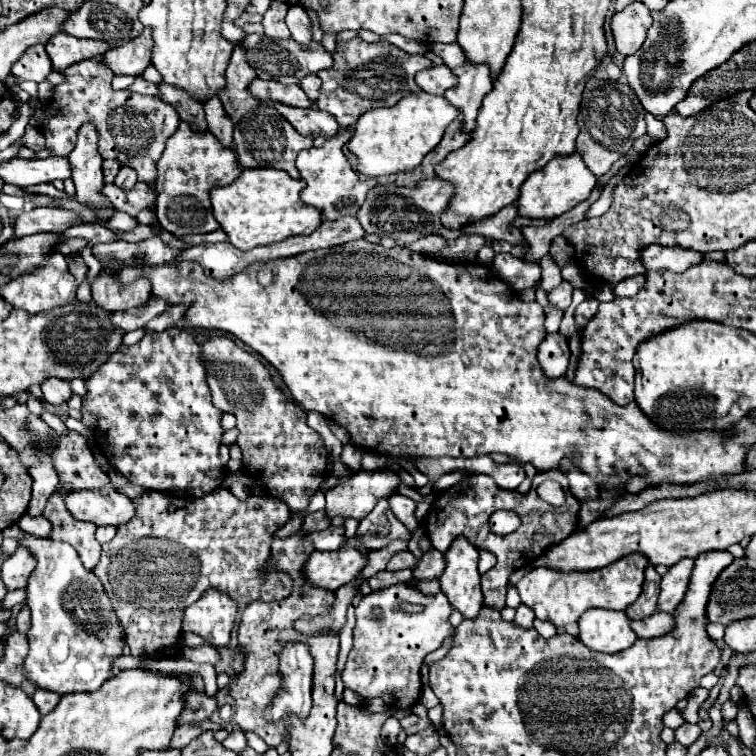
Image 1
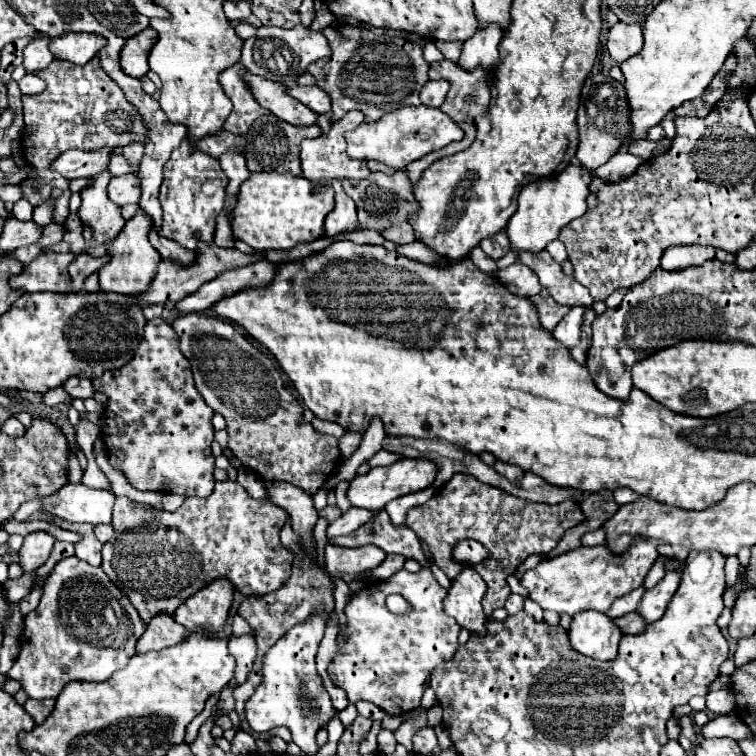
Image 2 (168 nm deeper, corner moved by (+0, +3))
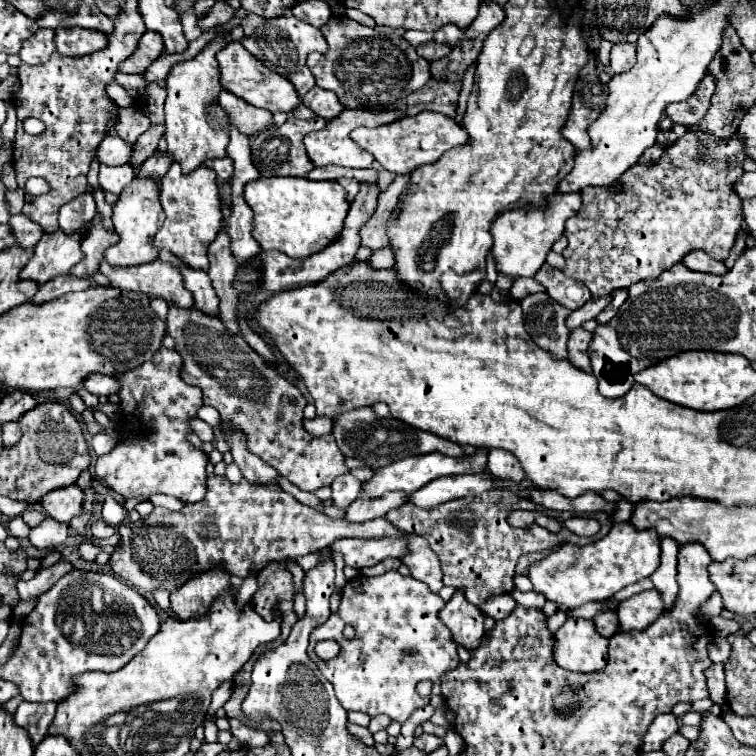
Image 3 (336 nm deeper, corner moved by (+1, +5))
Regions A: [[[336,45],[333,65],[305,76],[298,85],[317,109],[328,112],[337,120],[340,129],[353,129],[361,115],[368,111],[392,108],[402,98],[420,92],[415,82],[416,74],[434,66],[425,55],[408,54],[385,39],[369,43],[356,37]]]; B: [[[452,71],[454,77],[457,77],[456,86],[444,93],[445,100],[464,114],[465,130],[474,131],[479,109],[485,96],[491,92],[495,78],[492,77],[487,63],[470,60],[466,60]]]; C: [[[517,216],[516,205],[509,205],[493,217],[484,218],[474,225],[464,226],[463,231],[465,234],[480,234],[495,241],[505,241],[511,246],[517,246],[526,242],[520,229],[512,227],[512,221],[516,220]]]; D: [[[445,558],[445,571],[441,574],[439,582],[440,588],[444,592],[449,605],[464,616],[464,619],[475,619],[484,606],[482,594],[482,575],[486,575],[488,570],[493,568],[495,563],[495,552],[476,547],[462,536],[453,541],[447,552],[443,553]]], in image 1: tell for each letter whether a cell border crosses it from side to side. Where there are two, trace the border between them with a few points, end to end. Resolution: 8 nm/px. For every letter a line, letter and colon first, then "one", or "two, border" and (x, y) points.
A: two, border (317, 73), (321, 83), (318, 87), (315, 103)
B: one
C: one
D: two, border (478, 547), (477, 569), (481, 575)

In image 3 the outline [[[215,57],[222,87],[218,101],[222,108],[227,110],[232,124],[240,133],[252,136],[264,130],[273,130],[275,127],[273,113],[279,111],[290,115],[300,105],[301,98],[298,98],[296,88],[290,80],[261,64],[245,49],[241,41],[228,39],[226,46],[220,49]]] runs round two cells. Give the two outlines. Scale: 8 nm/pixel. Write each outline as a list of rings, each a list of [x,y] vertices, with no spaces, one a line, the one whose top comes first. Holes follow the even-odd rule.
[[[228,39],[226,46],[220,49],[215,57],[220,71],[222,90],[233,93],[240,100],[256,108],[272,113],[279,111],[290,115],[300,105],[301,98],[298,98],[296,88],[290,83],[290,80],[261,64],[256,57],[252,56],[252,53],[245,49],[241,41]]]
[[[221,90],[218,101],[222,108],[227,110],[232,124],[246,136],[256,135],[264,130],[273,130],[275,127],[271,111],[256,108],[240,100],[233,93]]]

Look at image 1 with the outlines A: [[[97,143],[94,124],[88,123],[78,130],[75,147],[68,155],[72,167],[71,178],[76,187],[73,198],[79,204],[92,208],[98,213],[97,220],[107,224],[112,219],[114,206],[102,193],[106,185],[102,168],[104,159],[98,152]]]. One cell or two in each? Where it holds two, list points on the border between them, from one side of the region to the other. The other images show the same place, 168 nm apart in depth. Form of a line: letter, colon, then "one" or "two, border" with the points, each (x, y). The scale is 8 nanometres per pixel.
A: one

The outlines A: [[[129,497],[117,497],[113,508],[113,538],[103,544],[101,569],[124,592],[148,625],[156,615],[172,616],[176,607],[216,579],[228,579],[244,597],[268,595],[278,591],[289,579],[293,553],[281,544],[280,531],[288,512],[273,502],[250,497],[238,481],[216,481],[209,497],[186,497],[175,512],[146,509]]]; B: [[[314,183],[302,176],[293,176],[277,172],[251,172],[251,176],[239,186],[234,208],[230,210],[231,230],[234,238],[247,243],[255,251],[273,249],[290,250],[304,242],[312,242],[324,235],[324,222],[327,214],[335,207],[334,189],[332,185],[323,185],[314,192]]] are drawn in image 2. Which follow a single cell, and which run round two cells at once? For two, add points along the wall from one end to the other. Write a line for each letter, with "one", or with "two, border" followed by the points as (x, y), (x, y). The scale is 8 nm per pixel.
A: one
B: one

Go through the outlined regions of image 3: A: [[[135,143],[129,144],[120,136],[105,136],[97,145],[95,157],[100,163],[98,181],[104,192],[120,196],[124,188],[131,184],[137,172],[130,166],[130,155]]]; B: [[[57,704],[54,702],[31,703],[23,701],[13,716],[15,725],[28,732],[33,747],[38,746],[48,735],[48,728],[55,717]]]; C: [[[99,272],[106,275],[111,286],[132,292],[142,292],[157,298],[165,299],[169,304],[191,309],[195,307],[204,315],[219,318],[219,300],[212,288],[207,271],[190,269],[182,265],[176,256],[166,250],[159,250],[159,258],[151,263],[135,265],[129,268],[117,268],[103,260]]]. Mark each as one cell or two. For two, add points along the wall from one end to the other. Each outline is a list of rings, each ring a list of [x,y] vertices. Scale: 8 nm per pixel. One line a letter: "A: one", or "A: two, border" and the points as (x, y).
A: two, border (100, 164), (114, 165), (128, 164)
B: one
C: two, border (158, 258), (168, 261), (179, 271), (184, 285), (193, 296), (194, 306)

